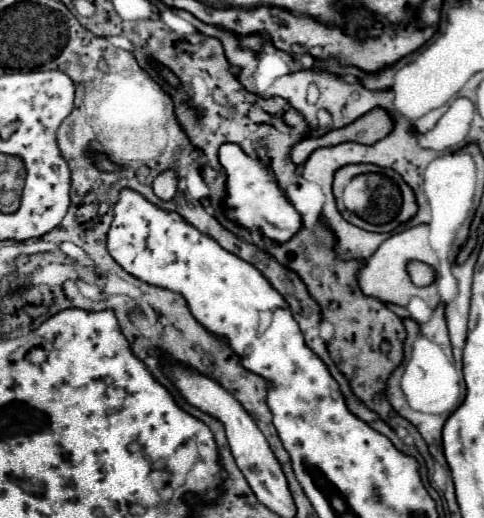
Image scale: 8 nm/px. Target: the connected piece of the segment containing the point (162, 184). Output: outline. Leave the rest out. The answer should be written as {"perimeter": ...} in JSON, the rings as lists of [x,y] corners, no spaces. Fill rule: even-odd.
{"perimeter":[[[175,170],[161,172],[153,182],[153,190],[161,200],[171,200],[177,192],[177,172]]]}

